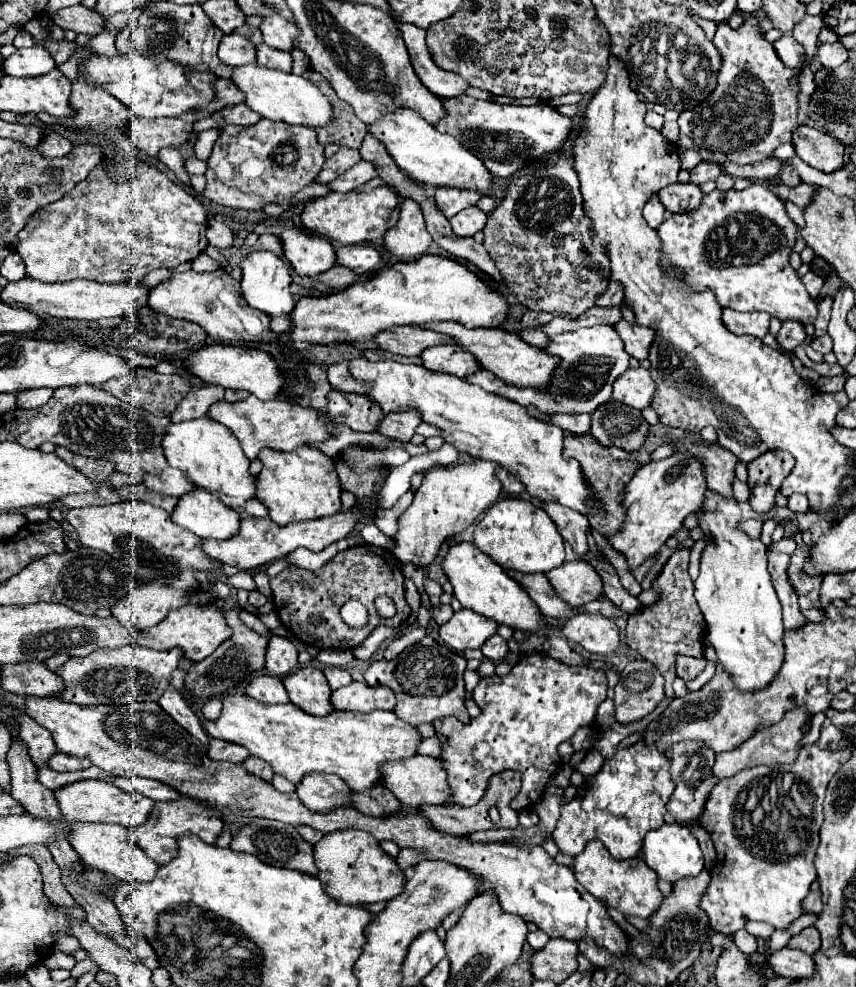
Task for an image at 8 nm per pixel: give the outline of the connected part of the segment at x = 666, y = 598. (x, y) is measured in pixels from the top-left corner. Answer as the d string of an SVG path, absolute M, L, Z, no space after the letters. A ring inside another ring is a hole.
M681 548L675 550L661 574L655 578L653 588L661 592L661 598L645 606L639 614L629 616L627 628L625 628L625 644L641 654L645 660L653 662L655 668L665 676L665 692L671 698L673 696L673 680L675 680L675 656L687 654L687 656L703 656L703 634L705 634L705 622L701 610L697 610L697 602L693 596L693 584L691 576L687 572L689 564L689 550Z

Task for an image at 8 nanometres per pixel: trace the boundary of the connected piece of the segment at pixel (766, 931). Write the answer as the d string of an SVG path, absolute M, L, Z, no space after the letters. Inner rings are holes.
M747 922L747 924L745 924L745 930L747 930L749 934L753 934L755 938L759 938L759 940L767 940L775 928L773 928L773 926L767 926L767 924L763 924L763 922Z

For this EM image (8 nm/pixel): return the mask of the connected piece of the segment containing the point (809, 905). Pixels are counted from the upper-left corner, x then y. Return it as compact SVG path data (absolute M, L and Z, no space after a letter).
M817 882L811 884L811 890L807 894L807 898L803 900L803 912L809 912L809 914L819 914L823 908L821 908L821 898L819 898L819 886Z

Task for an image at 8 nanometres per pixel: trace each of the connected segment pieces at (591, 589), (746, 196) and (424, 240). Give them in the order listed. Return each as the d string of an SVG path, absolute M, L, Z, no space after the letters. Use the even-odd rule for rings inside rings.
M585 560L563 562L563 566L549 570L545 576L559 598L573 608L603 596L603 582L593 566L589 566Z
M751 184L745 190L713 190L705 194L695 210L673 214L657 228L661 240L661 266L673 280L681 280L693 292L713 290L717 302L723 308L739 312L769 312L781 320L807 320L811 322L817 314L815 300L807 294L803 282L795 276L789 266L789 254L799 234L797 226L789 220L785 204L779 202L771 190L763 184Z
M403 200L399 222L383 236L385 250L393 256L415 260L427 252L429 244L431 234L425 230L423 212L419 210L419 204Z

